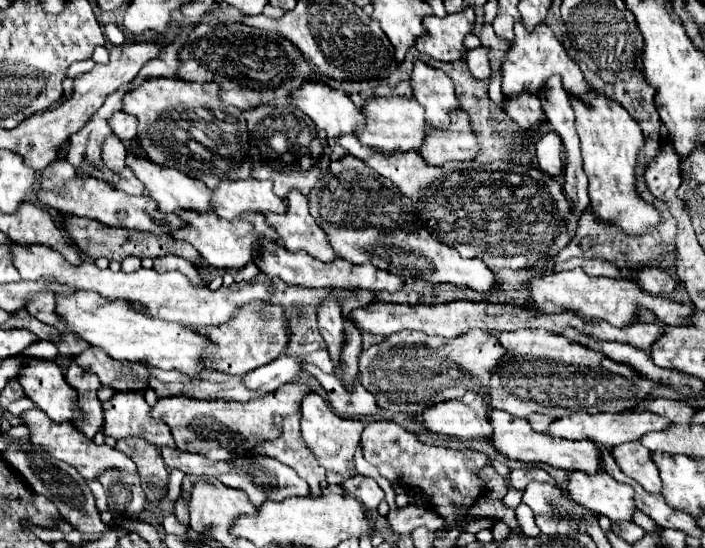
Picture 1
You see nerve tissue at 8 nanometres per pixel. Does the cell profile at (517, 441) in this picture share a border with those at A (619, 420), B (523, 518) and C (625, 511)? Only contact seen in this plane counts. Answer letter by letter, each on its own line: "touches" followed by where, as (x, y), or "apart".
A: touches (574, 439)
B: apart
C: touches (587, 472)

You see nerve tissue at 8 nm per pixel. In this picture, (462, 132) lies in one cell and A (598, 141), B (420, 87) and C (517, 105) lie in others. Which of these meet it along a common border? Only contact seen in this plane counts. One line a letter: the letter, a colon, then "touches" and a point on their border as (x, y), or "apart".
A: apart
B: touches (450, 121)
C: apart

